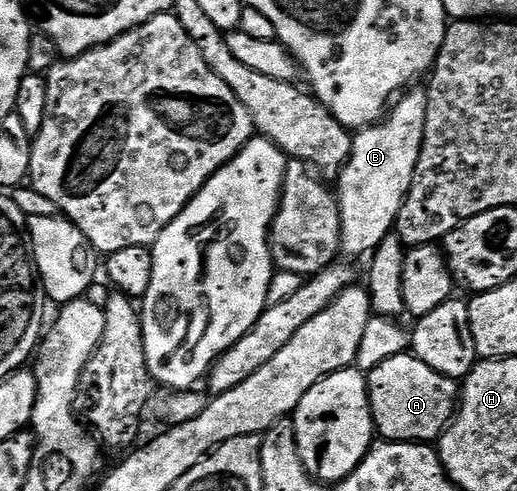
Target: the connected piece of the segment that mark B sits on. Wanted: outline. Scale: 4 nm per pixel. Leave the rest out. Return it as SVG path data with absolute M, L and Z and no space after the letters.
M408 88L406 92L386 110L385 116L382 119L376 121L373 125L367 126L366 129L358 130L358 132L352 136L351 158L347 160L346 165L344 165L337 174L337 180L339 180L337 196L339 198L339 214L341 215L339 247L344 258L363 256L363 258L366 258L368 255L374 253L375 248L380 245L385 238L392 236L395 228L395 220L401 211L401 207L405 203L407 192L413 183L417 159L421 155L421 143L425 139L426 106L426 88Z

